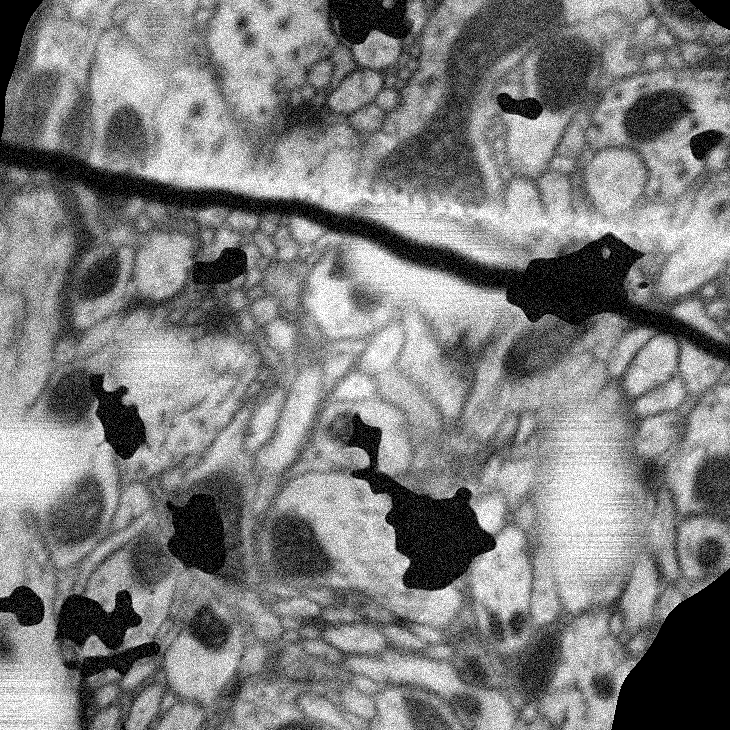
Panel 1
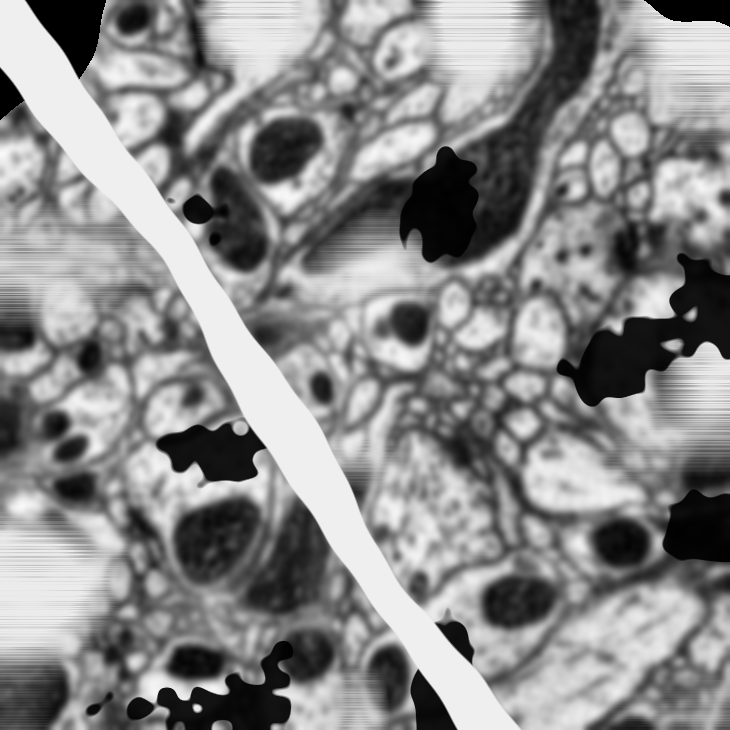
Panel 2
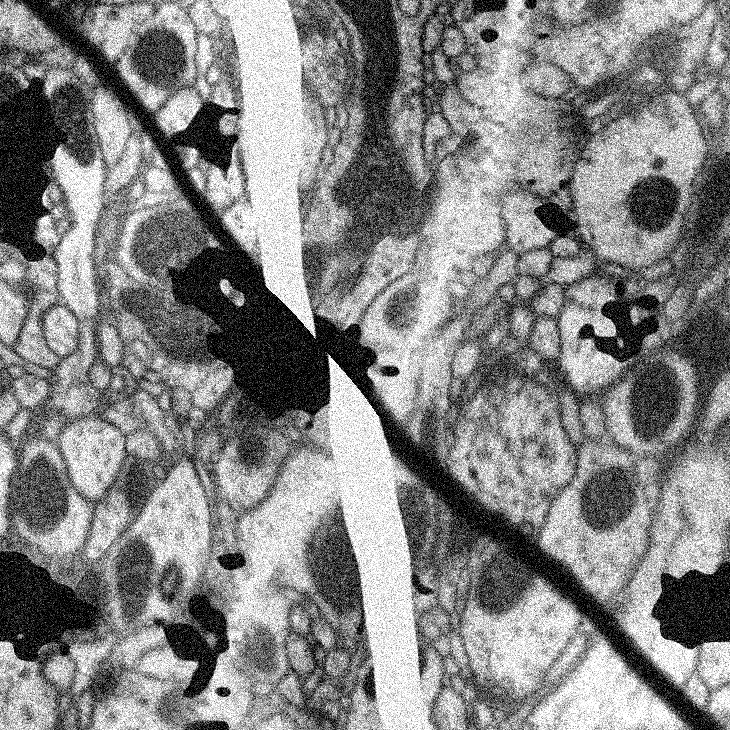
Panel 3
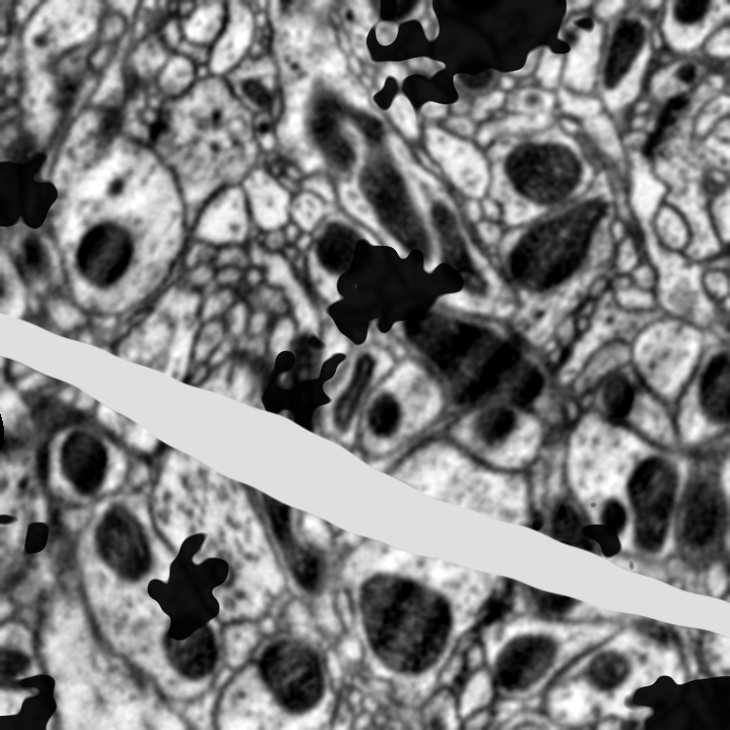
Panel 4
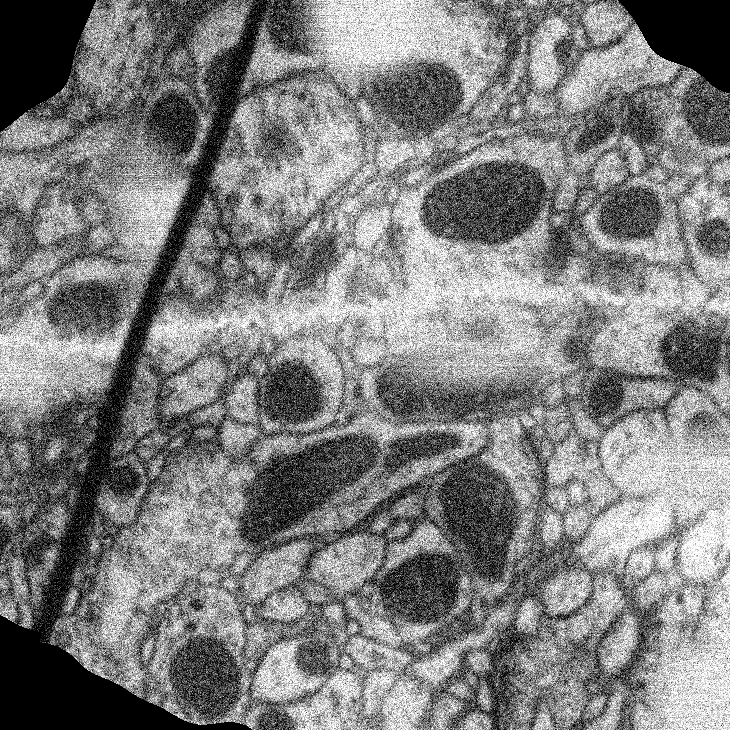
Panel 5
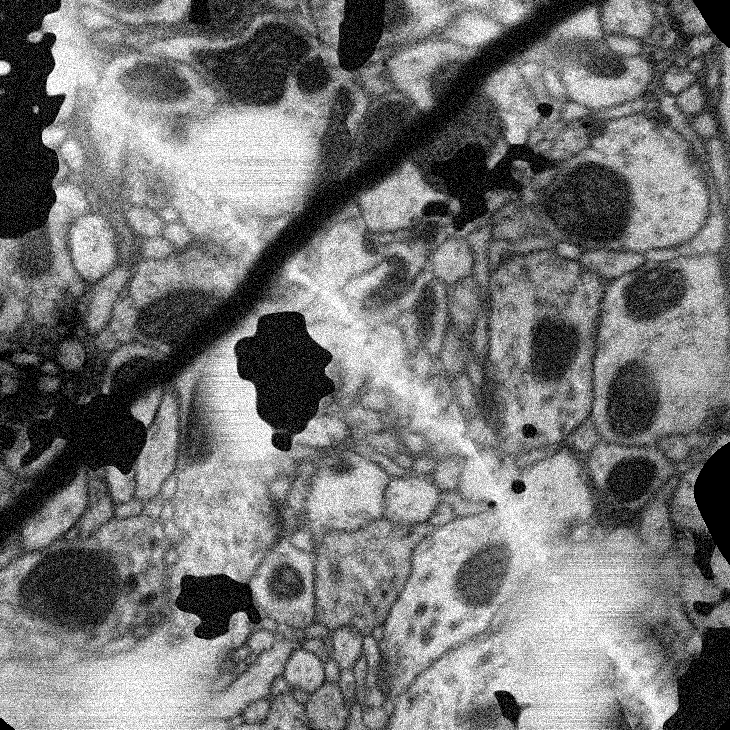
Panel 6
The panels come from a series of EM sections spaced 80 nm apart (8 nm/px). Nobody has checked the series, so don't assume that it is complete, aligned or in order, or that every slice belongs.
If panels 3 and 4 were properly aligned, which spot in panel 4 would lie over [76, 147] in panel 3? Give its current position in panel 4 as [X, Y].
[620, 69]

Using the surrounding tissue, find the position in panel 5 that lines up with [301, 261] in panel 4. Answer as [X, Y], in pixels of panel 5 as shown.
[271, 343]

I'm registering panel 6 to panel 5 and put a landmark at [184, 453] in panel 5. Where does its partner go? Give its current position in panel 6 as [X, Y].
[283, 502]

